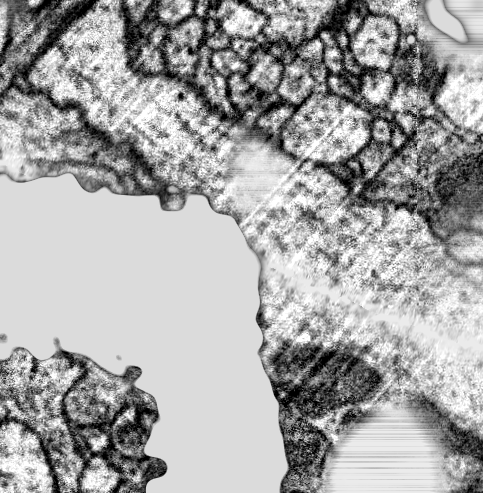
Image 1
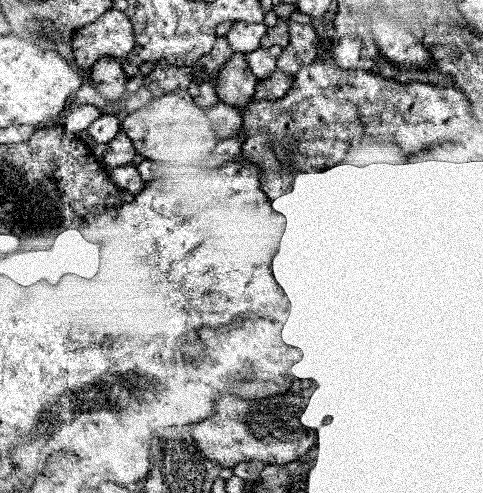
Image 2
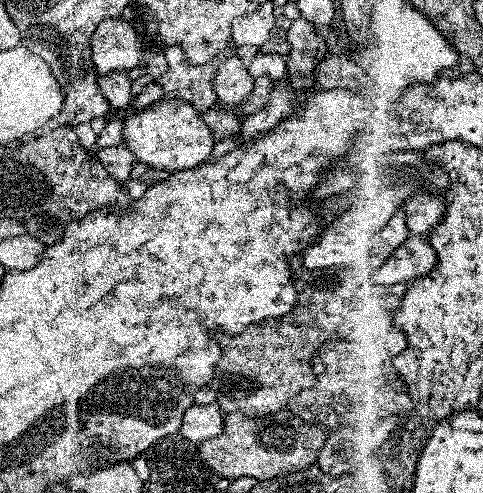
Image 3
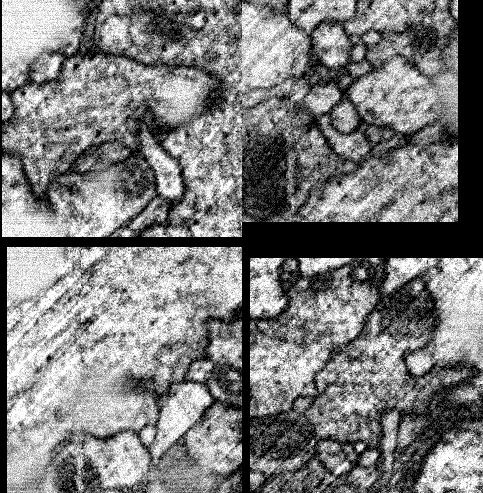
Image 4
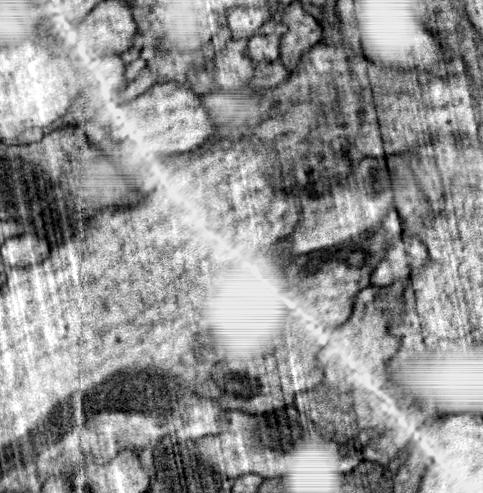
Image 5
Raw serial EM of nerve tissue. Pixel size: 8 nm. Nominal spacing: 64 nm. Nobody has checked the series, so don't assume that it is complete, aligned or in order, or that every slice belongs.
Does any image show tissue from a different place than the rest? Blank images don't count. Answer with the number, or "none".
none

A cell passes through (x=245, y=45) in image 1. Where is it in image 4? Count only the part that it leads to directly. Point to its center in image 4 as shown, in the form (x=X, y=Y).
(x=8, y=70)

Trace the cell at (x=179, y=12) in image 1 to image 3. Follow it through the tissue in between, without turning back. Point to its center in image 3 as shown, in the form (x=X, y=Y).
(x=316, y=6)

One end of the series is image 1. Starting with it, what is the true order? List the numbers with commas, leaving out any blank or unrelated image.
1, 3, 5, 2, 4

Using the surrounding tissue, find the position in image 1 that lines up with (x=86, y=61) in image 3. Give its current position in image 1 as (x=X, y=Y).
(x=405, y=55)

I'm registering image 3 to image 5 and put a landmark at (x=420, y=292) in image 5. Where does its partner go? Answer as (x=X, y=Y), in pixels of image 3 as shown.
(x=426, y=290)

